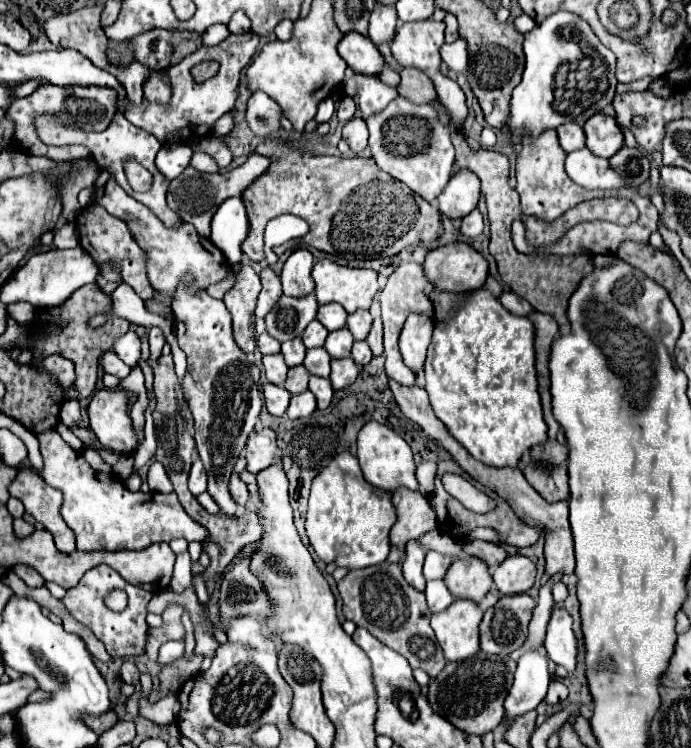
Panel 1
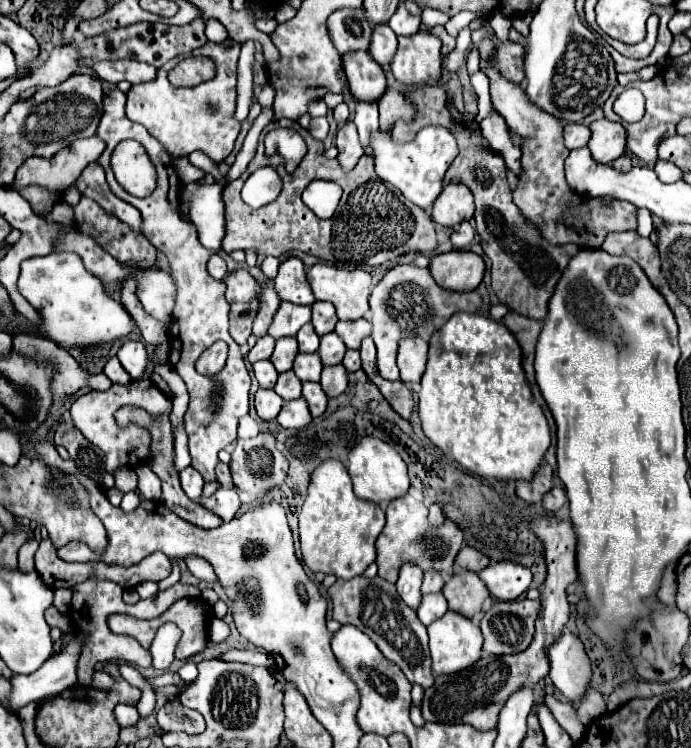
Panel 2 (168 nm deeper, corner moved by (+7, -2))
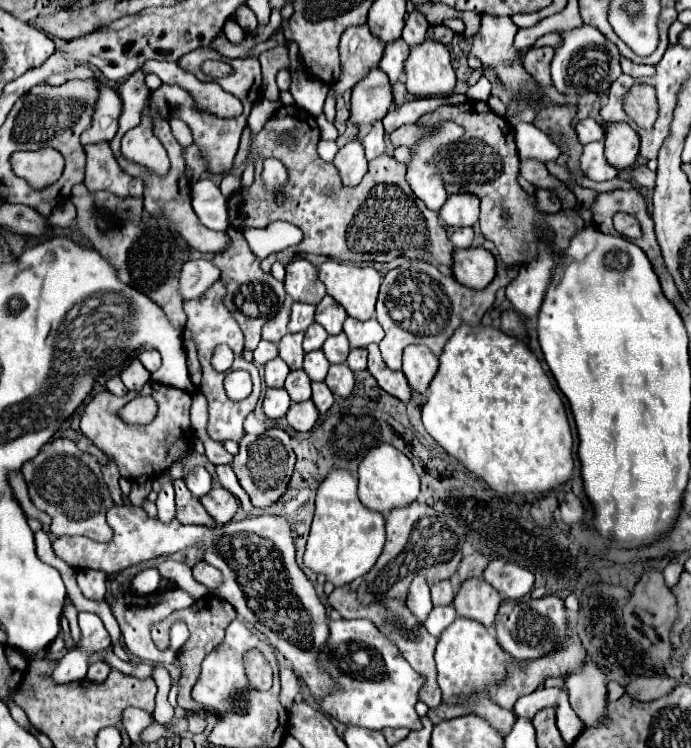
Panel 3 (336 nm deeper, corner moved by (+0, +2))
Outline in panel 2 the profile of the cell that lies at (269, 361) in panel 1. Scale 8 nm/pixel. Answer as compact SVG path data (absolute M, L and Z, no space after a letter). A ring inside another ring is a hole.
M259 360L253 364L253 372L255 372L255 378L259 382L261 388L273 388L277 384L277 376L279 372L275 370L273 362L271 360Z

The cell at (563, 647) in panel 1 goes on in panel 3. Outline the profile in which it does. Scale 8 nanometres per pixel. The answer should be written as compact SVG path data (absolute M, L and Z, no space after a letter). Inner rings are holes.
M592 660L566 678L566 688L570 694L570 706L584 726L602 726L604 720L608 720L606 676Z

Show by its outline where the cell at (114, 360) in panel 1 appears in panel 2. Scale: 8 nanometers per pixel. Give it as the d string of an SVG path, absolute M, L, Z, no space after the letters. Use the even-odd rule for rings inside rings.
M115 356L107 360L107 364L105 364L105 374L107 374L109 380L115 382L115 384L127 384L127 382L131 382L131 376L123 370L123 366L119 364L119 360L117 360Z

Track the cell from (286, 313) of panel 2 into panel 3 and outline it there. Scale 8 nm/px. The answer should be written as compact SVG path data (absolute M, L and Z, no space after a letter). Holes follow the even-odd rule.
M294 302L290 312L288 330L290 332L306 332L306 328L314 322L314 306L304 302Z

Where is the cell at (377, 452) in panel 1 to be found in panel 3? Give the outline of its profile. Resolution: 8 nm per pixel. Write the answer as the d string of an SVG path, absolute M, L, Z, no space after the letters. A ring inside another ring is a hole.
M380 444L372 448L366 458L360 462L358 468L358 496L364 506L372 512L390 514L394 508L406 508L410 506L420 494L420 478L414 472L412 462L394 446Z

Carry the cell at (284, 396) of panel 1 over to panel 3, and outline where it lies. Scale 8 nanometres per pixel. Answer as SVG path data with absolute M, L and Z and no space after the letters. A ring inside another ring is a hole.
M268 388L266 394L264 394L264 402L262 402L262 408L264 408L264 414L270 418L270 420L278 420L282 416L286 416L288 408L290 408L290 396L284 388Z

